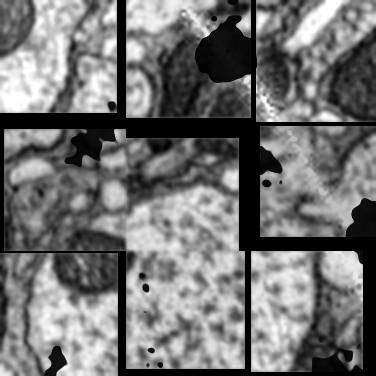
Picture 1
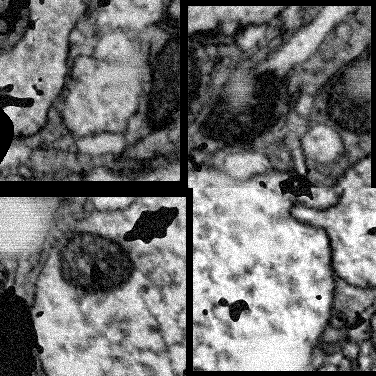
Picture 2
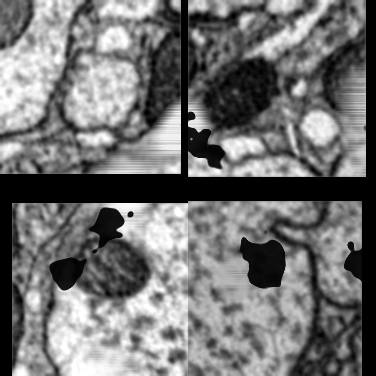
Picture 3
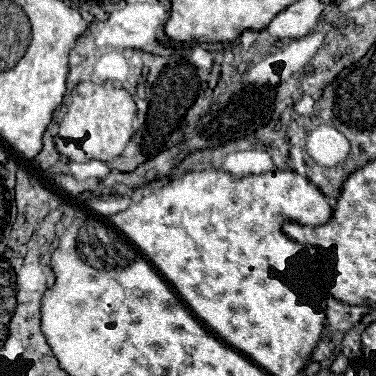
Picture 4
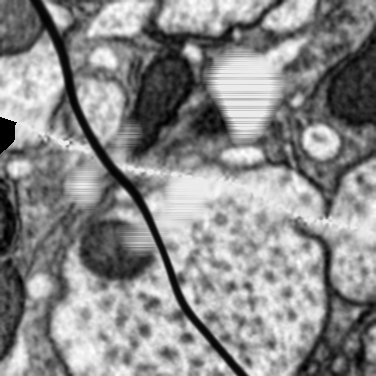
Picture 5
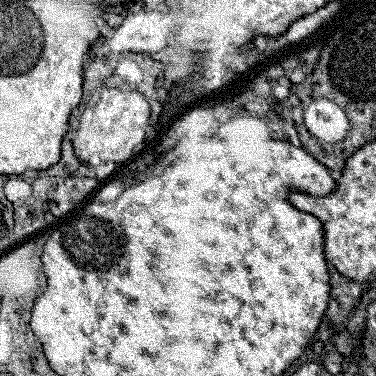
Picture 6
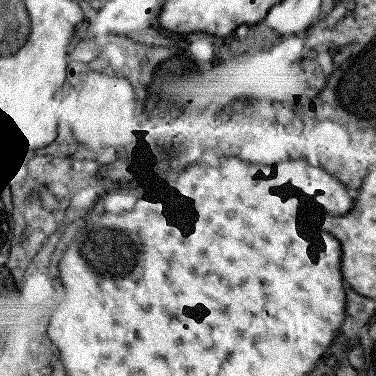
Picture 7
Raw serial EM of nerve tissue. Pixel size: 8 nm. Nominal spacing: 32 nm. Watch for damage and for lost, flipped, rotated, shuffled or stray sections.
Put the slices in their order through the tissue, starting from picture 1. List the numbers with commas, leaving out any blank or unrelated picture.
1, 2, 3, 4, 5, 6, 7

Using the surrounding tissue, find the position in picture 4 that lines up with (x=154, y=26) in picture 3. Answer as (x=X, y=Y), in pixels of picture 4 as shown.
(x=152, y=54)

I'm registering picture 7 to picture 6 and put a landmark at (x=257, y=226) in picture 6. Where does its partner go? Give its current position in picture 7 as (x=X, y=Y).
(x=272, y=243)

